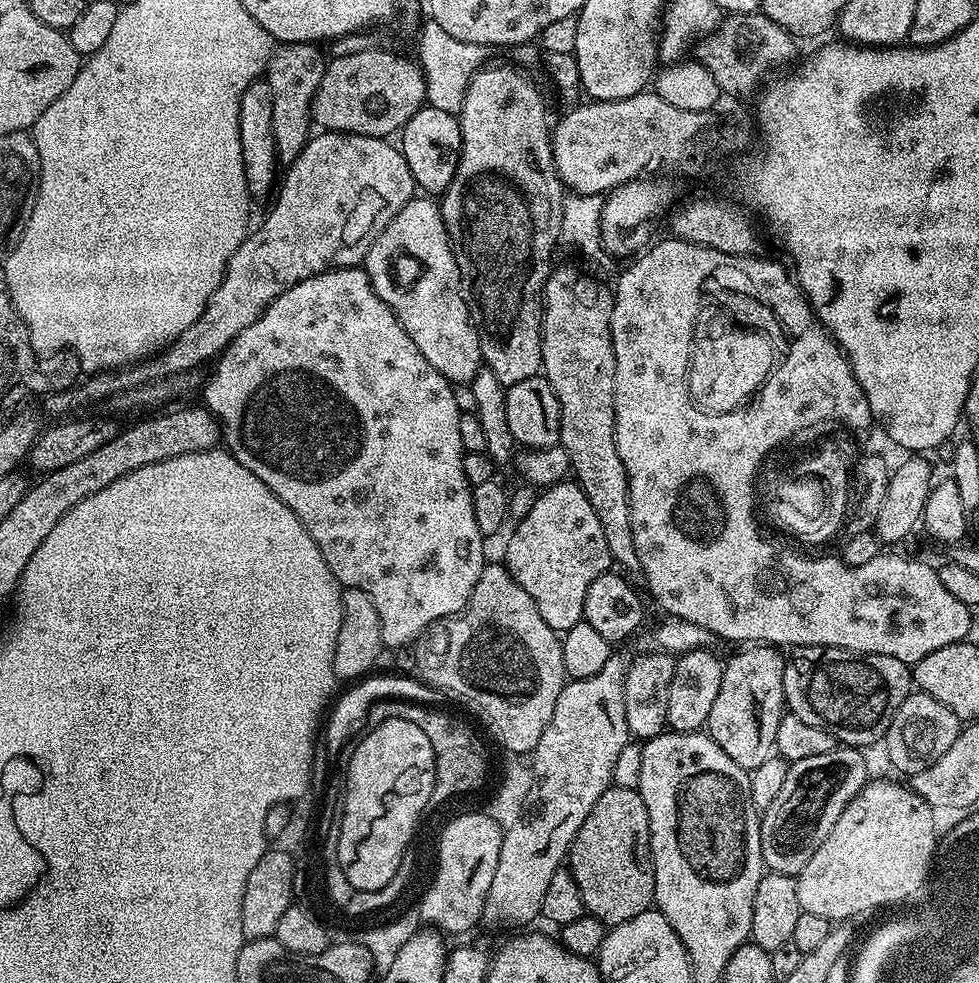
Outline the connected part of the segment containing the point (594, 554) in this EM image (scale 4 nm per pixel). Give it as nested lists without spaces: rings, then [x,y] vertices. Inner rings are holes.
[[[565,478],[558,484],[547,485],[537,495],[530,514],[515,527],[503,563],[514,582],[534,598],[534,606],[538,606],[546,626],[558,634],[568,632],[570,626],[584,619],[586,590],[590,590],[594,578],[614,564],[610,546],[606,546],[606,534],[602,534],[602,522],[598,522],[590,498],[586,498],[579,484]]]

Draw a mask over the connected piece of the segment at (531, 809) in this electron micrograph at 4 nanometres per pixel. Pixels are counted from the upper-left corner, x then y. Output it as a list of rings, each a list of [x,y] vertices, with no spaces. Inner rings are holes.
[[[599,672],[590,674],[590,678],[569,679],[562,694],[558,694],[554,714],[550,714],[550,722],[546,730],[542,730],[542,738],[538,738],[535,752],[531,753],[535,784],[529,794],[527,807],[520,821],[504,832],[502,850],[498,850],[494,882],[490,882],[490,890],[484,903],[485,921],[501,920],[504,924],[528,924],[540,916],[542,898],[546,898],[550,878],[554,878],[554,874],[561,871],[568,848],[574,842],[574,834],[578,834],[578,826],[586,822],[586,814],[594,810],[594,802],[598,802],[598,798],[602,798],[602,794],[610,786],[606,779],[606,756],[604,760],[605,678],[605,673]]]

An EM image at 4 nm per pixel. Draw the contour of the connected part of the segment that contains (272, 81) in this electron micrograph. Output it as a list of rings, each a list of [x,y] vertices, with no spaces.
[[[280,44],[272,53],[266,79],[270,86],[274,106],[274,142],[276,158],[281,165],[293,164],[308,144],[314,132],[312,103],[314,94],[322,86],[326,56],[315,44]]]

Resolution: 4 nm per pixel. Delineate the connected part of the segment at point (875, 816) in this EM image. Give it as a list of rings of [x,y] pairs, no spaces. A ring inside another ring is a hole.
[[[869,779],[862,791],[842,810],[834,830],[826,834],[826,842],[814,850],[810,862],[796,875],[798,902],[802,912],[818,914],[833,922],[848,922],[851,916],[884,908],[887,904],[900,904],[925,884],[937,855],[937,813],[911,787],[895,784],[892,780]]]

